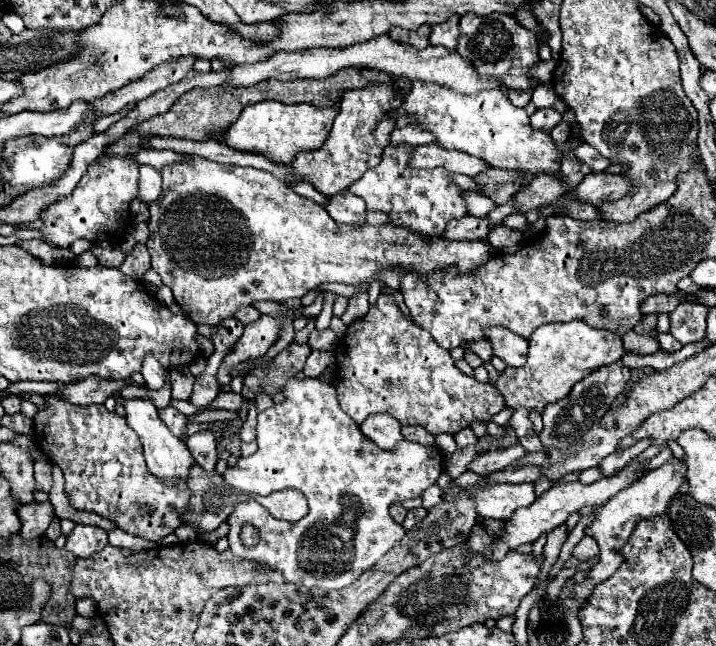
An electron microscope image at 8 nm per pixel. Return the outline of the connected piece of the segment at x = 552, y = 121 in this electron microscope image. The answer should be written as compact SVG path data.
M552 108L536 110L534 116L530 116L530 124L532 124L536 130L544 130L544 132L550 132L560 120L562 120L562 114L558 114L558 112L552 110Z

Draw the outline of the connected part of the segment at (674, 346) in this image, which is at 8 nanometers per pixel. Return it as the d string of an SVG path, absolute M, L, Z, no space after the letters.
M658 332L656 334L656 340L660 342L662 350L666 350L666 352L674 352L674 350L680 350L682 348L682 344L670 332Z

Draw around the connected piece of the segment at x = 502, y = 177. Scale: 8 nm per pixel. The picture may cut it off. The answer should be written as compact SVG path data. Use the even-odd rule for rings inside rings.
M488 166L486 172L474 176L478 184L478 194L488 196L494 204L506 204L518 190L522 190L522 180L526 174L522 170L508 170L508 168L494 168Z

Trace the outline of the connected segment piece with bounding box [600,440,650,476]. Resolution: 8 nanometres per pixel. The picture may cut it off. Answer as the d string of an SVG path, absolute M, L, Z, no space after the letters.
M640 440L640 444L634 444L632 448L626 448L624 452L618 454L610 454L600 462L600 470L604 476L612 476L618 470L622 470L634 456L638 456L642 450L646 450L650 446L650 440Z

